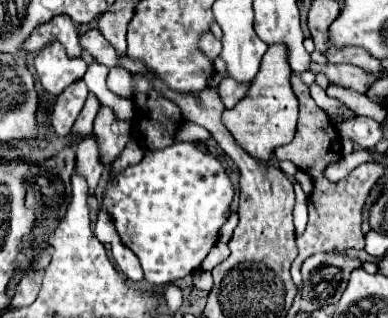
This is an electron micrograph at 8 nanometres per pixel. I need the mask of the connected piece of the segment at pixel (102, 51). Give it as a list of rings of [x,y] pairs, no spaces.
[[[89,29],[89,31],[81,33],[81,35],[79,35],[79,45],[81,45],[83,51],[89,51],[99,63],[103,63],[103,65],[107,65],[107,67],[123,65],[123,67],[127,67],[131,73],[141,71],[141,73],[149,75],[147,69],[145,69],[141,63],[131,61],[127,55],[119,57],[119,55],[115,53],[115,49],[109,45],[109,41],[101,35],[99,29]]]

